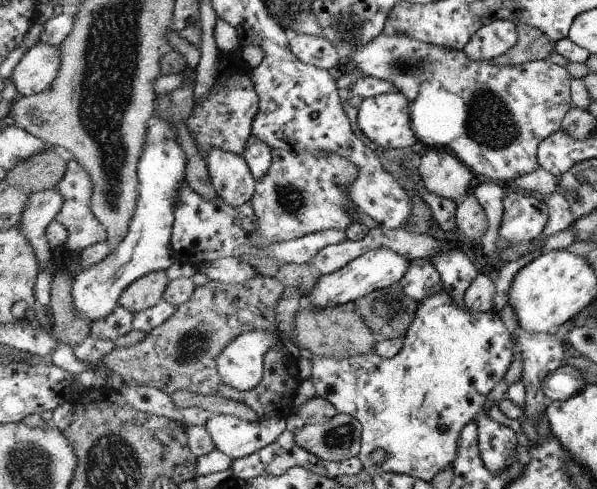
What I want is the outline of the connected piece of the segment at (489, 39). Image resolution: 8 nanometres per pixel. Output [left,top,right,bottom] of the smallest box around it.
[463,20,518,61]

